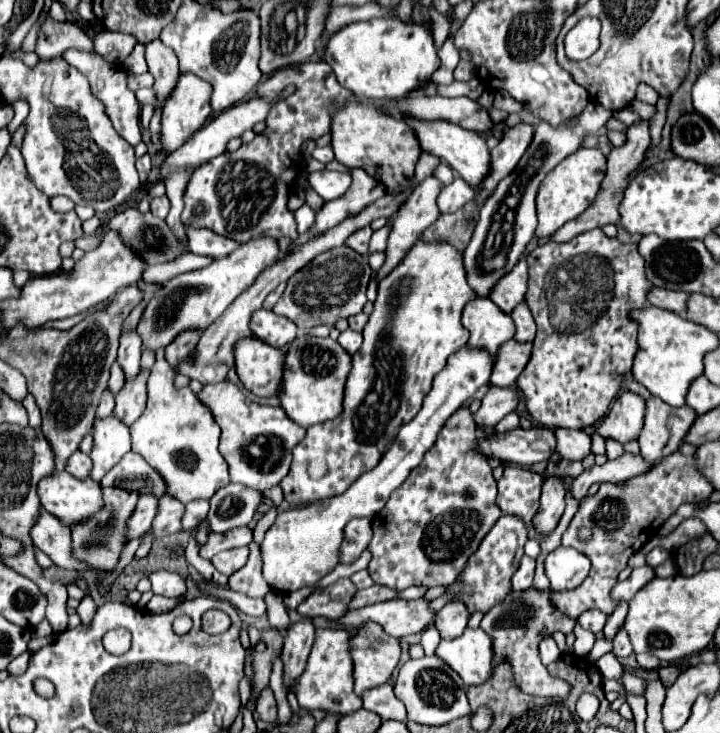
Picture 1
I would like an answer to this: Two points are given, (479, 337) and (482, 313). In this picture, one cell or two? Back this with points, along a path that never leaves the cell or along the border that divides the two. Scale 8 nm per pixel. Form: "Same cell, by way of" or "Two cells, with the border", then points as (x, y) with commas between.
Same cell, by way of (478, 326)

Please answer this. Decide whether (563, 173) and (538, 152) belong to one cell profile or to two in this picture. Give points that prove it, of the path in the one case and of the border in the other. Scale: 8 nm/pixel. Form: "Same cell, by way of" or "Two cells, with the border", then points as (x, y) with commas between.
Two cells, with the border (535, 237), (537, 228), (535, 199), (542, 180), (562, 160), (570, 157), (585, 145)

